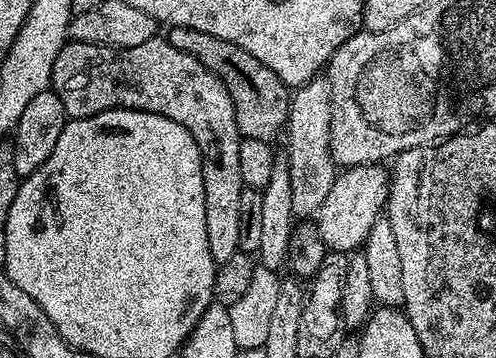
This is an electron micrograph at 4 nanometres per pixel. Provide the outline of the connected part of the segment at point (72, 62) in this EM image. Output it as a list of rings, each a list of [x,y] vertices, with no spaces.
[[[161,35],[147,39],[147,43],[139,43],[139,47],[126,49],[69,39],[59,55],[55,55],[51,88],[55,95],[59,95],[59,103],[63,103],[66,118],[69,119],[99,115],[108,109],[138,109],[179,123],[179,127],[187,130],[199,147],[203,167],[203,199],[207,211],[207,247],[211,251],[211,259],[222,265],[239,251],[239,199],[247,188],[239,171],[242,136],[235,123],[235,107],[231,103],[231,95],[227,95],[227,87],[214,73],[207,71],[199,59],[179,51],[179,47],[171,47],[169,40]]]

